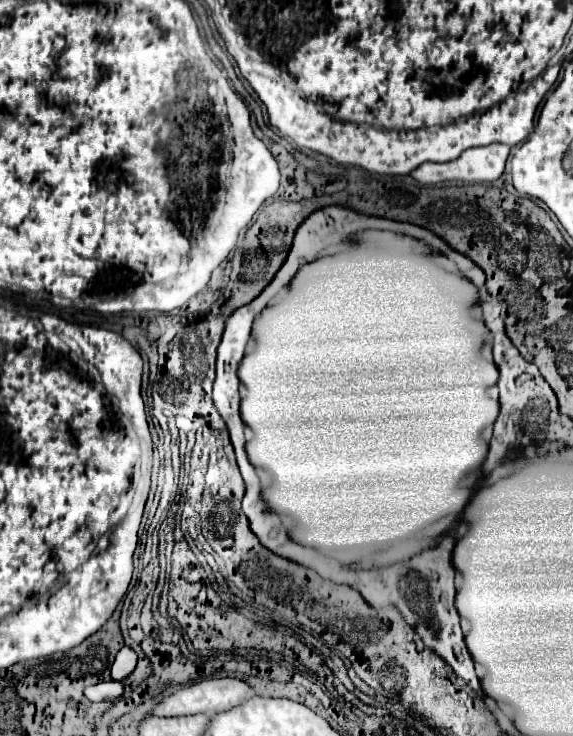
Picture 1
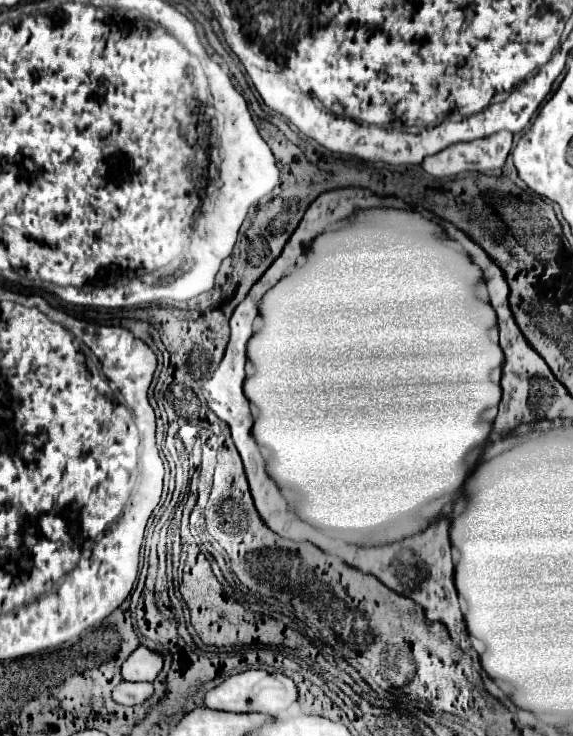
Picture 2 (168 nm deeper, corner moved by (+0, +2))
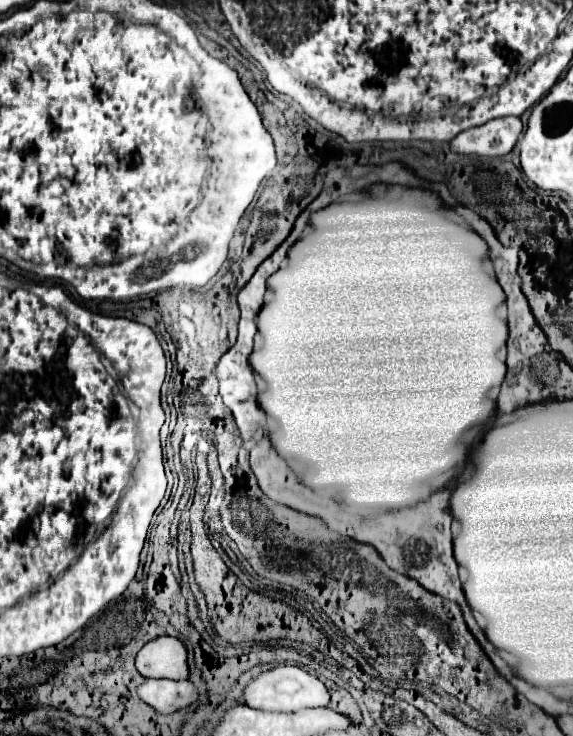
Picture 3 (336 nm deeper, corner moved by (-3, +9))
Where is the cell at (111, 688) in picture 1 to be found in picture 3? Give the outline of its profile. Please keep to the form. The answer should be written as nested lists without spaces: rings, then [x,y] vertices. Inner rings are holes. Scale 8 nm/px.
[[[146,679],[138,685],[138,697],[160,713],[172,713],[196,701],[196,689],[188,681]]]

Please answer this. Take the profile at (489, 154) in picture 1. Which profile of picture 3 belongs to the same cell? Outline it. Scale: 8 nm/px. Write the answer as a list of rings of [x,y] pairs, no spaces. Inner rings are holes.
[[[500,117],[482,127],[466,129],[450,141],[450,151],[460,155],[502,157],[512,151],[522,133],[520,117]]]

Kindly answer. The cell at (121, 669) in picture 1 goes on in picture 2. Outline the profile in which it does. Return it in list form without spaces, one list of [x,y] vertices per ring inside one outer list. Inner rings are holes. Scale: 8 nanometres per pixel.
[[[139,646],[123,664],[123,680],[127,682],[153,682],[163,668],[163,654]]]

